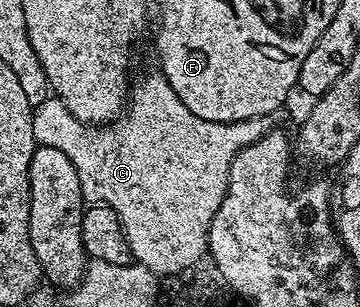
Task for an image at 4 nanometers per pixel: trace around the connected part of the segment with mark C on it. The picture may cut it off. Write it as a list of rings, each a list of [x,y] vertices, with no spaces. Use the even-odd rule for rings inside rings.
[[[160,72],[145,74],[138,82],[136,79],[127,95],[123,113],[99,126],[88,126],[75,120],[56,96],[33,107],[34,143],[59,148],[59,152],[75,164],[86,203],[109,206],[117,213],[134,259],[158,276],[177,274],[197,266],[200,258],[206,257],[211,220],[215,220],[215,212],[219,212],[223,204],[223,196],[229,187],[231,164],[239,151],[255,144],[255,140],[268,134],[270,129],[269,118],[216,122],[195,116],[195,112],[175,96],[175,88],[171,88]]]

